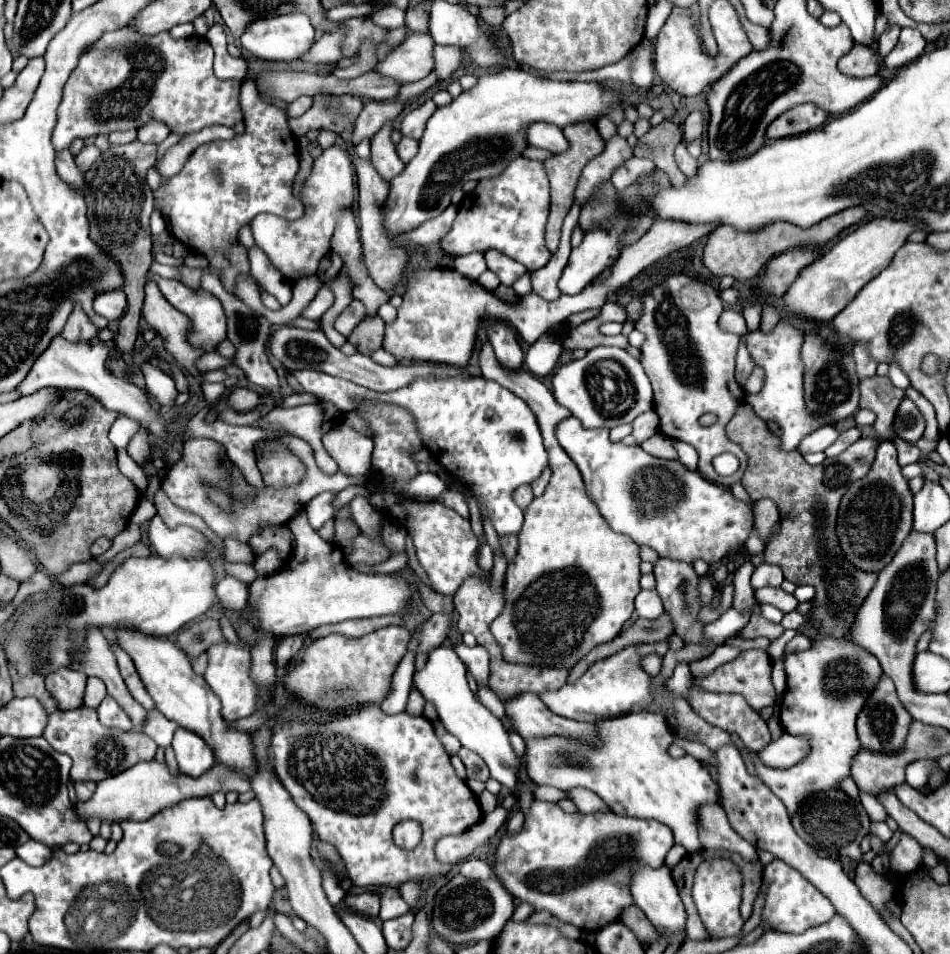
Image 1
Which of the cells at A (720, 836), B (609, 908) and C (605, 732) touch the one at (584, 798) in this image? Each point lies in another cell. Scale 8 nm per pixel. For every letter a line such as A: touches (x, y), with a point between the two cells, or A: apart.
A: apart
B: touches (593, 812)
C: touches (595, 794)

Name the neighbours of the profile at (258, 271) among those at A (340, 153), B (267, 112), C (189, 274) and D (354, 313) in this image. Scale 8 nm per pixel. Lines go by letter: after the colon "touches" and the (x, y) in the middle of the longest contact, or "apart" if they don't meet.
A: touches (271, 264)
B: touches (248, 260)
C: apart
D: apart

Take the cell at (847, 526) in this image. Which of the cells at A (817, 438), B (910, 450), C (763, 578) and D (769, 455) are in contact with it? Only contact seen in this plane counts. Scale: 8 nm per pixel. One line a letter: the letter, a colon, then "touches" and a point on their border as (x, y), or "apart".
A: apart
B: touches (895, 453)
C: apart
D: touches (837, 513)

